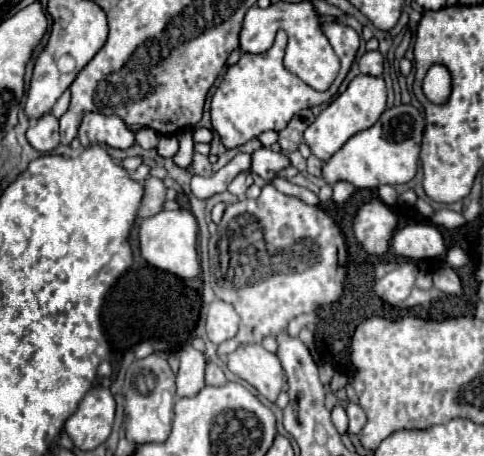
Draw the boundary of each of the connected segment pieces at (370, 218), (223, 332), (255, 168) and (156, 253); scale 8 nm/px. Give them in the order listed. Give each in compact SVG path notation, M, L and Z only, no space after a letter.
M373 200L363 204L355 216L353 232L359 244L373 254L385 254L387 244L397 228L397 216L383 202Z
M215 300L207 314L207 336L213 344L221 344L237 334L239 316L231 304Z
M259 148L251 154L251 172L259 174L265 180L271 180L279 170L289 166L289 158L281 152L273 152L269 148Z
M163 210L139 224L141 256L155 268L171 272L179 278L199 276L197 258L197 220L189 210Z

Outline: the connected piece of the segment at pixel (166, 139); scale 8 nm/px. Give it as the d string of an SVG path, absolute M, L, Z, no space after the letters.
M161 136L161 144L157 146L157 152L161 158L171 158L179 148L179 142L175 140L175 136Z

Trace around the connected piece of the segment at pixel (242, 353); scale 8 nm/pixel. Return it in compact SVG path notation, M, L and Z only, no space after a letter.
M245 344L229 354L227 366L269 402L277 400L283 386L283 368L273 352L267 352L261 344Z

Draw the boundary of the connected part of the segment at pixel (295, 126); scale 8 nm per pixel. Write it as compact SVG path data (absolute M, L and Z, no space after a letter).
M299 110L293 120L289 122L289 126L285 130L279 132L279 146L285 154L295 152L299 148L299 144L303 142L303 132L307 130L307 126L315 120L311 110Z

